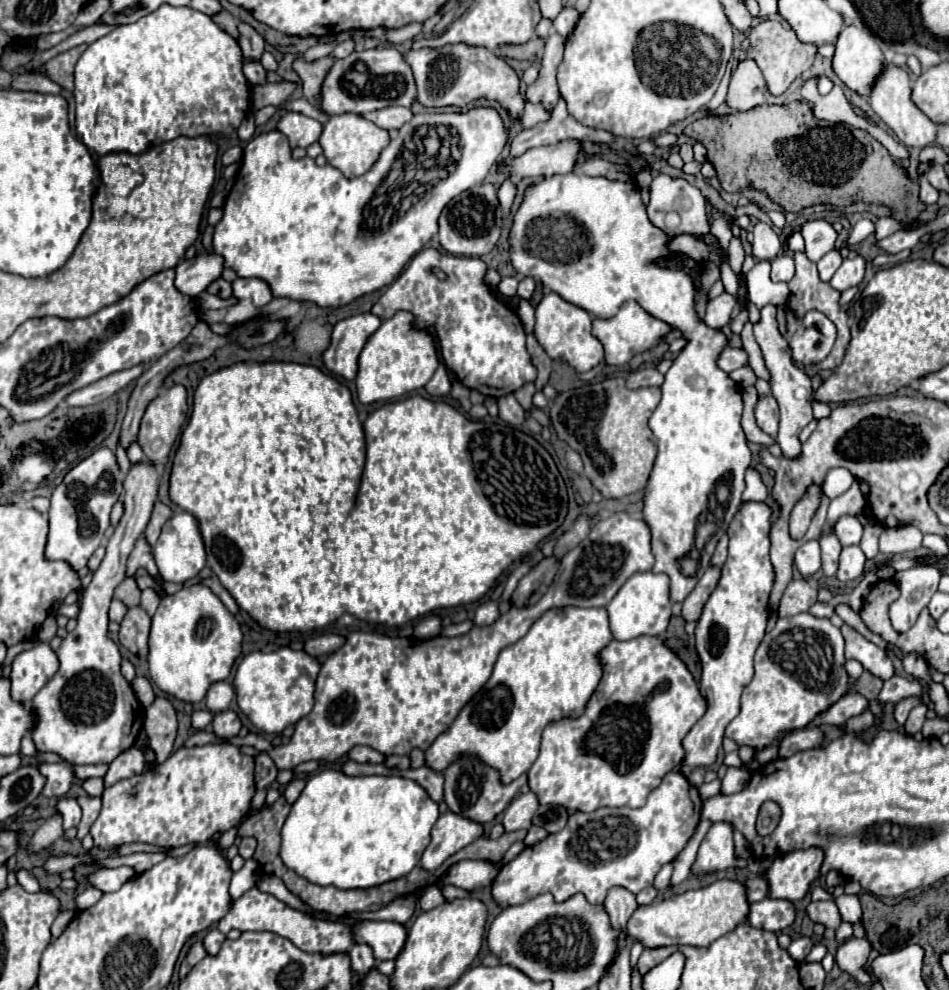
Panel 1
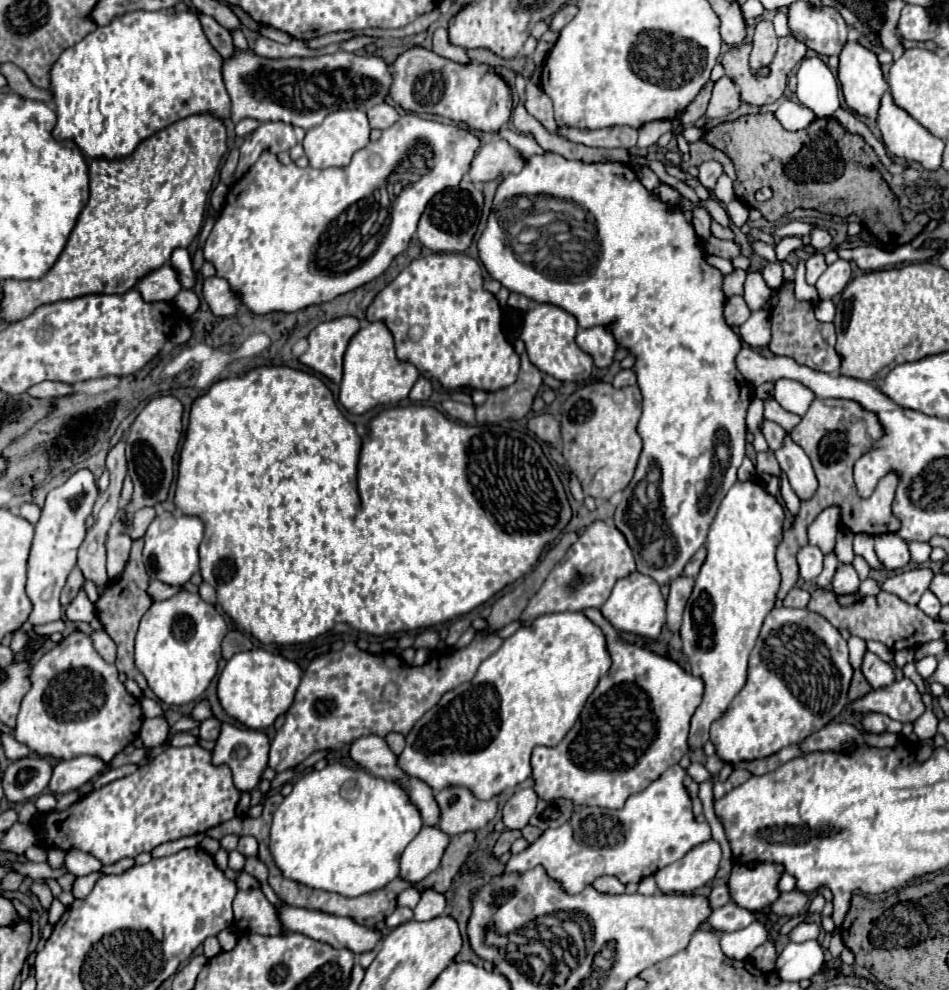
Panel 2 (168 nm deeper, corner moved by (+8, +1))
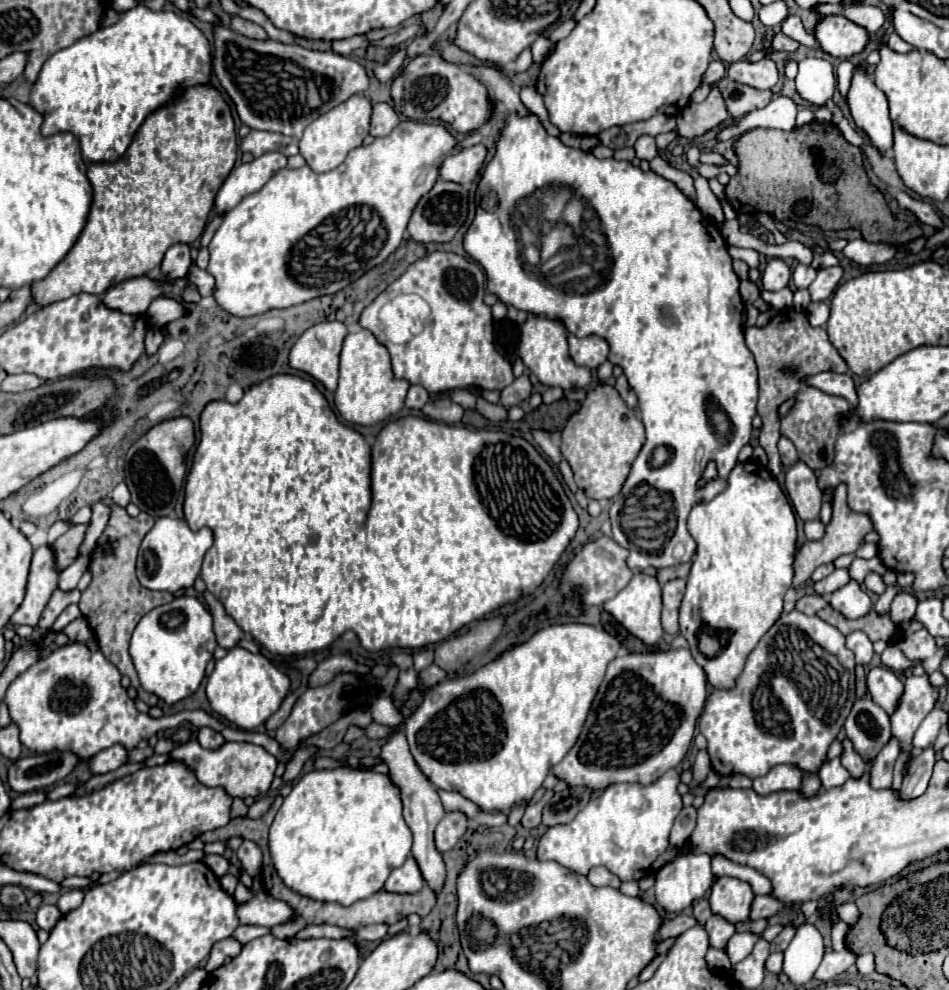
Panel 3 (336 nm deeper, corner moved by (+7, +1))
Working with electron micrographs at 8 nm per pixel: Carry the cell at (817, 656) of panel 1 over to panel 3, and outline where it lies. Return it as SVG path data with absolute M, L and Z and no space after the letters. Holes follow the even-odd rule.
M800 611L782 613L782 617L768 629L756 649L748 655L746 667L732 691L714 691L700 715L700 733L708 739L708 755L712 767L720 775L746 775L750 779L762 777L770 767L780 763L794 763L808 775L802 781L806 797L818 793L822 787L818 769L826 759L830 743L840 733L852 705L854 705L854 655L844 645L844 635L818 615L804 615Z

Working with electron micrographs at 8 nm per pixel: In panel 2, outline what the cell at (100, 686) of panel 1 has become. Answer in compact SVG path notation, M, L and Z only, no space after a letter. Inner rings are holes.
M81 631L71 633L31 667L29 671L31 689L21 701L15 739L41 757L73 759L79 755L95 755L101 757L105 763L109 763L139 735L143 723L141 703L131 693L127 693L125 685L119 681L117 675L119 675L117 667L103 661L103 657L95 651L87 633Z

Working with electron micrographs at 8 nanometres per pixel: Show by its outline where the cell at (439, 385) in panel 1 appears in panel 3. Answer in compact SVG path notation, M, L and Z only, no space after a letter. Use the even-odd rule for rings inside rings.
M410 385L406 395L406 407L410 409L422 409L428 401L428 391L422 385Z

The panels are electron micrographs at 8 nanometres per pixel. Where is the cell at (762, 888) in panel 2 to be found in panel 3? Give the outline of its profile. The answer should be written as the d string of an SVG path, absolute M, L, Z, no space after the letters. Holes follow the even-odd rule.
M720 877L712 885L710 895L712 913L722 915L730 923L746 921L752 903L754 903L754 891L746 881L740 881L736 877Z

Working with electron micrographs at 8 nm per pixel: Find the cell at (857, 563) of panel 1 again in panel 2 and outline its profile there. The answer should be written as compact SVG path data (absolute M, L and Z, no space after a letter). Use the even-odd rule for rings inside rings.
M839 565L831 585L833 585L833 593L835 595L859 593L859 577L857 577L853 565Z

